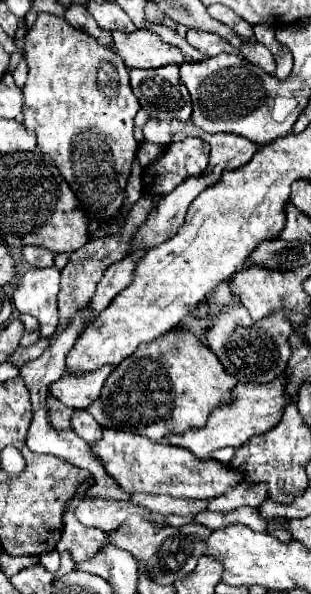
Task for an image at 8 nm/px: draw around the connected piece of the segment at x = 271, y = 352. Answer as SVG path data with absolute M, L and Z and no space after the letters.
M206 303L192 309L194 317L208 317L212 319L212 325L208 329L208 347L216 353L224 369L234 375L240 383L268 383L274 377L278 377L292 355L288 337L292 333L292 323L286 313L278 311L276 315L270 315L262 321L252 321L248 311L244 307L236 309L224 309L220 315L212 317L206 313Z

